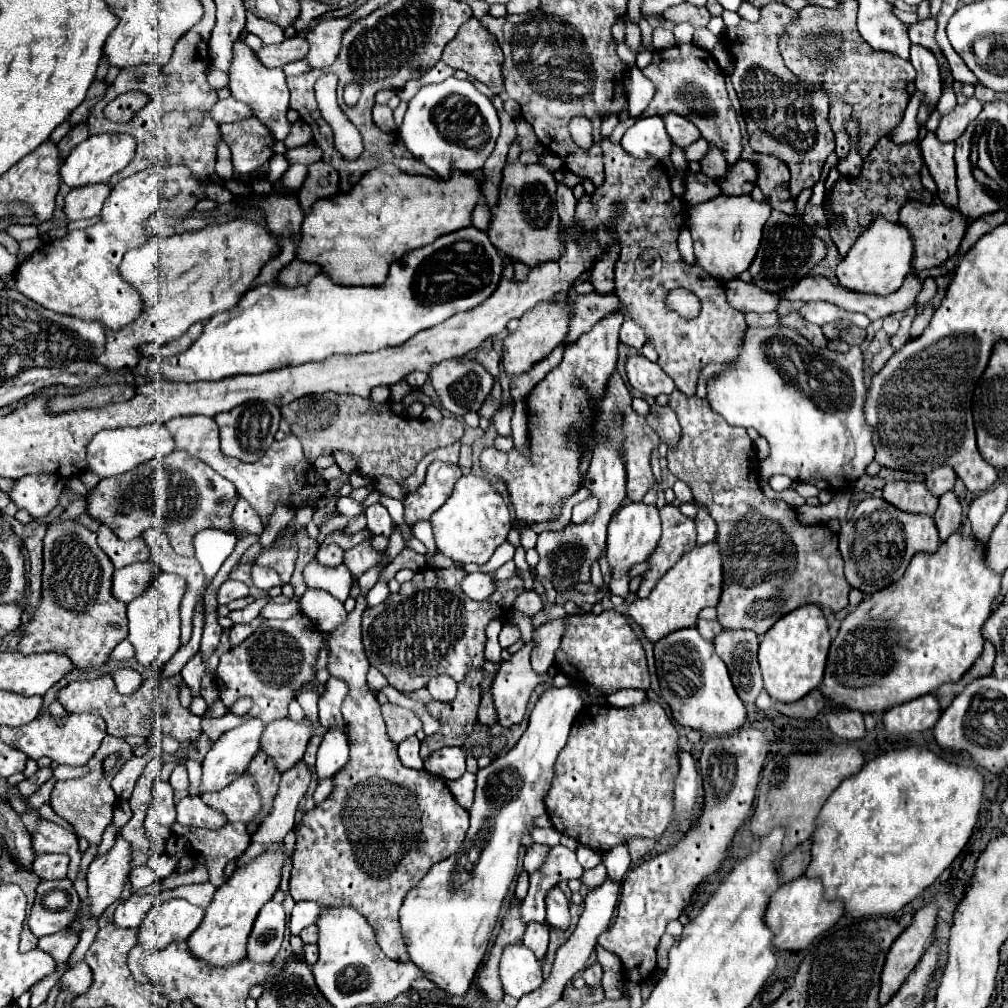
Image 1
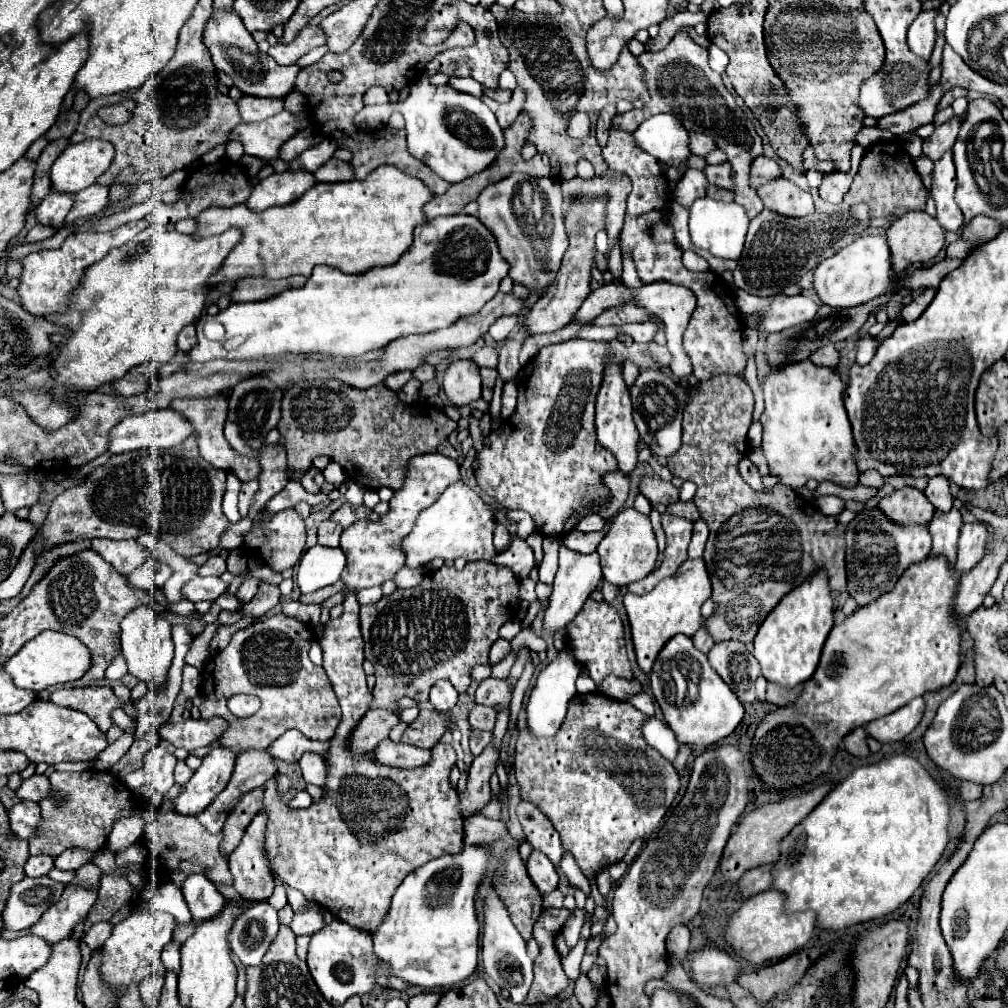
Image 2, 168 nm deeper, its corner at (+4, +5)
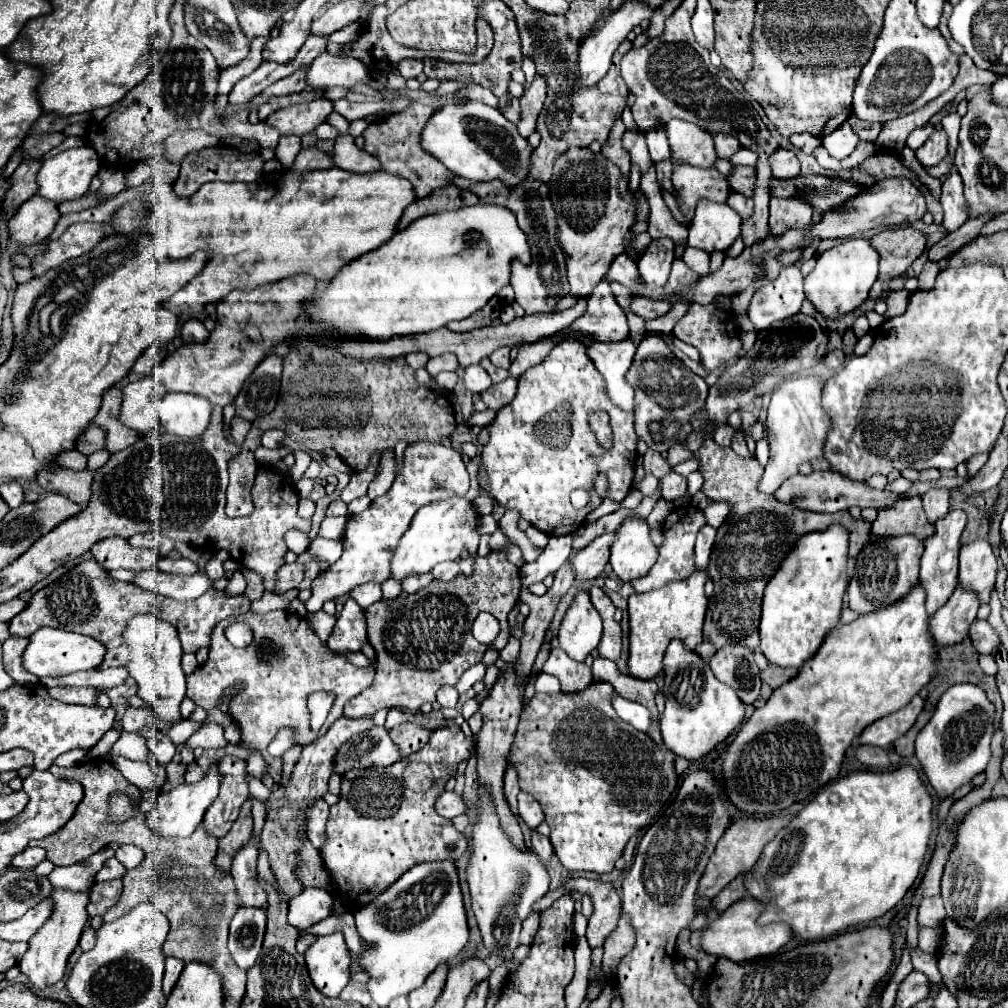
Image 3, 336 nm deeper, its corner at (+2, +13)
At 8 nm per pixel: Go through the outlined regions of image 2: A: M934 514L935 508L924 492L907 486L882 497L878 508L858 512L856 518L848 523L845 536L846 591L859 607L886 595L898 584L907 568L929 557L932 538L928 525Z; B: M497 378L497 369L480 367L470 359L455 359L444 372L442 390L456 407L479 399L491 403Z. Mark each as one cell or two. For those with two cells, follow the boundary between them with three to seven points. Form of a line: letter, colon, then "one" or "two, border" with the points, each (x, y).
A: two, border (877, 509), (899, 526), (916, 524), (927, 527)
B: two, border (480, 367), (481, 383), (482, 398)

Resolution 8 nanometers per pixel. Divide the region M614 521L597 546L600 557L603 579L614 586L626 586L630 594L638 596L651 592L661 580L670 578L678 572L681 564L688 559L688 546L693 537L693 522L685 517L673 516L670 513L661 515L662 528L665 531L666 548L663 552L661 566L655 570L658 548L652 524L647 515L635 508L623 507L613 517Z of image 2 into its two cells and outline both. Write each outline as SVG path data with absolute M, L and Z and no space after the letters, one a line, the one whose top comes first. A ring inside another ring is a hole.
M623 507L613 517L614 521L597 546L603 579L614 586L623 587L643 580L655 569L658 548L652 524L647 515L635 508Z
M666 512L661 515L661 523L667 545L661 566L643 580L628 584L626 587L630 594L638 596L648 594L661 580L675 575L681 564L688 559L688 546L693 537L693 522Z

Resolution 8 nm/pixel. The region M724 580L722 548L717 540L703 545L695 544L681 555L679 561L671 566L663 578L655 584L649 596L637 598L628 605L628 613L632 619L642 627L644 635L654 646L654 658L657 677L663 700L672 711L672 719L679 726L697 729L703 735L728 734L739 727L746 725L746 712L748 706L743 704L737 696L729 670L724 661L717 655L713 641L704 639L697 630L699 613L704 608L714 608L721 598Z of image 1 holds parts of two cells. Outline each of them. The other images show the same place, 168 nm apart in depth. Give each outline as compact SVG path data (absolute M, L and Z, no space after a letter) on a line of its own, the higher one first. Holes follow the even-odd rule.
M717 540L698 546L695 544L695 547L685 551L679 561L669 568L649 596L637 598L628 605L629 616L642 627L644 635L654 644L672 631L697 626L702 609L718 605L723 580L722 548Z
M696 626L672 631L654 645L660 696L671 708L676 724L697 729L705 736L728 734L746 725L748 706L737 696L729 670L717 655L713 641L704 639Z

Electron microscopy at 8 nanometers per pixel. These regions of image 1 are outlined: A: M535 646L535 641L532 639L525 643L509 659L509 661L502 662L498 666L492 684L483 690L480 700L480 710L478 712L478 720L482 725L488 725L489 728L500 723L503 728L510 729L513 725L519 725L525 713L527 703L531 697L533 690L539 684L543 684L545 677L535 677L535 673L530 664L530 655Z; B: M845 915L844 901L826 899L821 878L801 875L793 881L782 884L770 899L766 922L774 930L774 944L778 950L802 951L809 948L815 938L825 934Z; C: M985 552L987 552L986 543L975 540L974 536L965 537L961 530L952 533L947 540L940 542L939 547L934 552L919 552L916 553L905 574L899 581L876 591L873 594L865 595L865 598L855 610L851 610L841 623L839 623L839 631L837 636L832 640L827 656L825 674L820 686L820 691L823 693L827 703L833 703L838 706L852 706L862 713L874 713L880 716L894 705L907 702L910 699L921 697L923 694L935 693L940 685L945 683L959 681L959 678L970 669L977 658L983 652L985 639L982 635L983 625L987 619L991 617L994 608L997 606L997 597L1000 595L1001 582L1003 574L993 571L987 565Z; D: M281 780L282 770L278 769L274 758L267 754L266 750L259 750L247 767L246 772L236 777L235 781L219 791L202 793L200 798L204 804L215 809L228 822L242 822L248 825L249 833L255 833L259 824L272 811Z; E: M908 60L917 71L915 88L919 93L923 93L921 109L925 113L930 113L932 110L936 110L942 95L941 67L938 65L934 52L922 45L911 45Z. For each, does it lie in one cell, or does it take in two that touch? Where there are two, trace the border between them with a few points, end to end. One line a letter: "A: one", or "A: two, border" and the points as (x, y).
A: two, border (491, 685), (491, 694), (499, 722)
B: one
C: one
D: two, border (246, 772), (255, 779), (261, 792), (261, 811), (247, 824)
E: one

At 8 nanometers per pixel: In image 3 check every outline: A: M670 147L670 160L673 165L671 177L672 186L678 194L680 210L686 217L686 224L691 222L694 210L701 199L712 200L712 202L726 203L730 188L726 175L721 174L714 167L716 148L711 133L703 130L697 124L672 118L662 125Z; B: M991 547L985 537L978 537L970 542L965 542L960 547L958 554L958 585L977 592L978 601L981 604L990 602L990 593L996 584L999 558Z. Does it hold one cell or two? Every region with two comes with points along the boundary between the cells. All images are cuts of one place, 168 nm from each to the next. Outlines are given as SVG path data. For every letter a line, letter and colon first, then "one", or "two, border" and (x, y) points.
A: two, border (673, 167), (680, 163), (713, 167)
B: one

